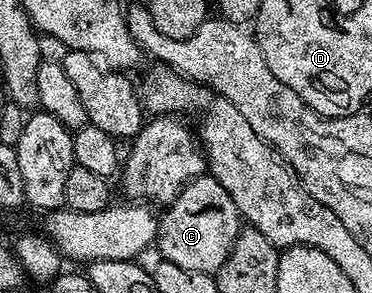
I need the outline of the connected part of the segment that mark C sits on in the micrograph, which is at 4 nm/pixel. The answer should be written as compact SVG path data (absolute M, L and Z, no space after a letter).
M205 172L201 177L185 183L179 195L164 210L167 211L159 218L158 257L169 264L177 264L177 268L185 268L189 272L214 275L231 255L231 249L241 229L241 215L237 204L233 204L233 196L229 196L229 192L225 192L225 188L221 188L221 184L217 184L217 180Z

